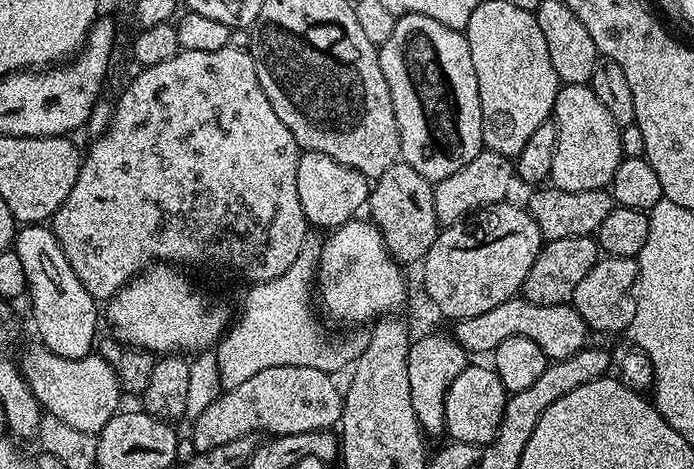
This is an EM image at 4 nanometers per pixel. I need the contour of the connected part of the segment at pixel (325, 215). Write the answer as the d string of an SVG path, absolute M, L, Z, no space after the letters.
M301 151L298 162L298 198L302 202L304 217L313 229L335 230L348 220L357 219L367 205L369 191L370 181L358 169L342 166L342 162L334 162L334 158L326 154Z

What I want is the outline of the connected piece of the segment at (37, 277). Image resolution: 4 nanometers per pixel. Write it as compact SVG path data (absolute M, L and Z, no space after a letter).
M30 224L21 227L16 233L14 250L22 266L26 269L26 282L28 283L27 299L32 299L32 316L36 319L36 332L39 343L49 348L54 354L62 358L82 358L93 351L92 343L96 340L96 308L97 301L78 282L78 274L70 267L70 261L62 250L58 238L53 234L51 227L44 224Z

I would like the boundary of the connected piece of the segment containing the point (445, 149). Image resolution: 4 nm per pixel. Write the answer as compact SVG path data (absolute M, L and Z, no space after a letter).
M403 13L394 26L394 34L379 45L380 65L390 86L390 98L394 102L394 118L400 135L400 160L414 166L422 178L438 181L450 178L454 170L462 170L470 158L484 148L482 138L482 106L478 98L478 78L474 74L474 62L470 62L468 37L459 28L442 26L426 14Z

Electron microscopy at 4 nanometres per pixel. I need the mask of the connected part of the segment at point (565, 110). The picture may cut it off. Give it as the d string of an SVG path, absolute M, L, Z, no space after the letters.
M588 84L563 85L556 96L554 119L558 130L558 146L554 150L551 187L571 192L607 189L622 159L621 125L616 124L606 111L606 106L598 102L598 94L594 94Z

